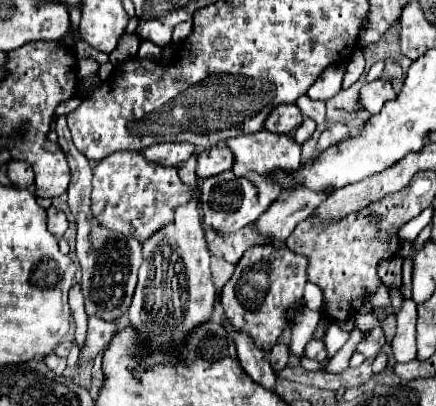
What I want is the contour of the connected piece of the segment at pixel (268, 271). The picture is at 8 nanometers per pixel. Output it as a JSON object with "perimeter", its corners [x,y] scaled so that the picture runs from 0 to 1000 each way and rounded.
{"perimeter":[[[626,603],[576,608],[557,623],[534,682],[507,717],[507,751],[534,810],[567,820],[594,860],[622,865],[644,815],[667,796],[677,771],[695,756],[695,712],[704,697],[704,638],[663,613],[631,613]]]}

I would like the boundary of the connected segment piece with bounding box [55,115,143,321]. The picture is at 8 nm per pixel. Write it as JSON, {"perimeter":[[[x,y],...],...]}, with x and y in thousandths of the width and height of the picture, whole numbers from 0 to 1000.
{"perimeter":[[[140,283],[126,298],[126,323],[135,333],[135,357],[154,382],[163,411],[163,451],[158,451],[158,515],[177,544],[177,638],[190,667],[186,707],[195,732],[200,776],[232,781],[236,791],[264,791],[282,781],[300,751],[300,732],[314,702],[314,667],[323,658],[323,599],[305,584],[282,584],[278,574],[255,574],[255,564],[236,564],[227,544],[218,544],[209,525],[209,441],[213,421],[204,392],[181,377],[163,347],[163,328],[154,318],[154,288]]]}

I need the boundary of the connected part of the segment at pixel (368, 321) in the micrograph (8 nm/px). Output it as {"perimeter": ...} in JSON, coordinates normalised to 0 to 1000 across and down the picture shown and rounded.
{"perimeter":[[[851,766],[842,776],[814,776],[814,805],[828,815],[851,815],[865,800],[865,776]]]}

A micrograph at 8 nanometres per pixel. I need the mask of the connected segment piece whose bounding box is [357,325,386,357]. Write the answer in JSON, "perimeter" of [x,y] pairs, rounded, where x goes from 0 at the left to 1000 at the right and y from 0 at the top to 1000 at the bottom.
{"perimeter":[[[865,800],[851,820],[842,820],[842,825],[837,825],[837,835],[823,845],[819,865],[828,865],[833,874],[851,874],[851,879],[860,879],[865,869],[874,867],[874,860],[883,847],[885,833],[878,830],[874,805]]]}

